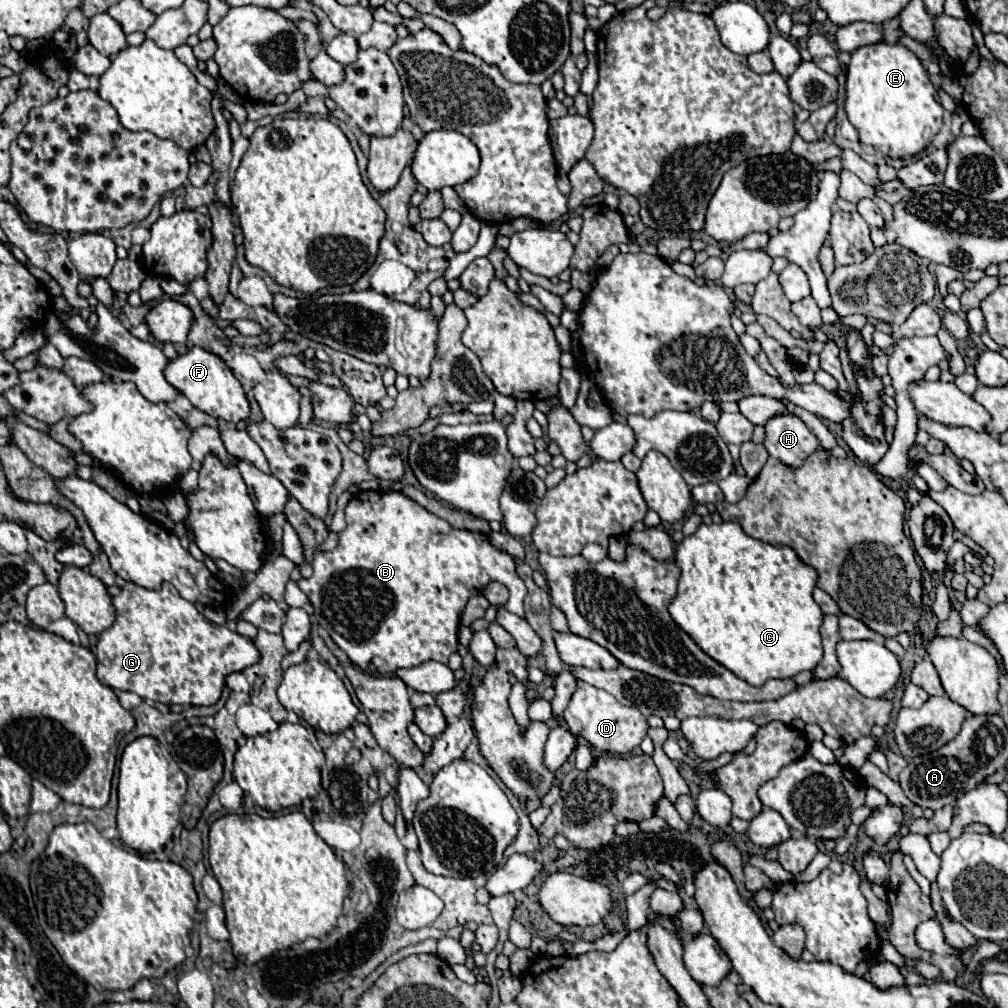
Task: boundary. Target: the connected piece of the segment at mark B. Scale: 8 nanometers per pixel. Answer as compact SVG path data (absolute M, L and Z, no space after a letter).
M357 492L351 502L345 508L345 520L347 526L345 530L339 534L339 544L329 550L329 552L319 552L315 554L311 566L313 566L313 576L311 578L301 578L297 582L297 586L309 596L313 608L315 608L315 618L319 622L319 626L323 626L329 636L335 640L335 644L349 656L349 660L353 664L357 664L363 672L369 674L393 674L397 668L415 668L427 660L437 660L441 664L447 664L449 656L453 652L457 652L457 632L459 632L459 622L461 622L461 612L467 604L467 600L475 594L479 594L491 580L497 580L501 584L505 584L509 588L509 602L507 602L506 609L521 618L525 618L525 610L523 610L523 598L527 594L527 588L523 584L523 580L517 576L515 572L515 562L507 552L497 550L489 538L485 534L479 532L469 532L469 530L455 530L451 528L445 520L441 520L439 516L427 512L425 508L417 506L413 500L409 500L405 494L401 492Z

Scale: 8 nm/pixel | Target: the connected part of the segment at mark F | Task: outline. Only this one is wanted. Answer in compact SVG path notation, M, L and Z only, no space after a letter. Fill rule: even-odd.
M193 346L189 352L179 354L175 360L169 360L163 374L165 374L167 382L173 388L177 388L201 412L221 418L221 420L235 422L235 424L249 418L247 396L245 396L239 380L233 376L233 372L225 366L225 362L219 356L207 352L199 346Z

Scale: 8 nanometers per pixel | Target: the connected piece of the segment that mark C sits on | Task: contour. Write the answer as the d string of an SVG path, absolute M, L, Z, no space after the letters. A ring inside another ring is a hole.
M721 522L721 524L701 524L697 528L695 534L687 536L675 550L675 564L679 566L681 570L681 576L679 576L679 588L677 588L677 596L673 598L673 602L669 604L669 614L671 618L677 622L677 626L687 632L693 642L707 654L711 656L715 662L719 662L721 666L725 666L727 670L731 670L737 678L749 682L751 686L763 686L769 678L793 678L795 674L803 672L803 670L813 670L821 658L823 658L823 648L821 648L821 636L819 636L819 628L821 628L821 622L823 622L823 612L821 608L817 606L817 602L813 600L813 588L817 586L817 572L803 564L797 554L793 552L793 548L789 546L783 546L783 548L777 548L777 546L771 546L767 542L761 542L757 538L751 538L743 532L743 528L737 524L737 522Z

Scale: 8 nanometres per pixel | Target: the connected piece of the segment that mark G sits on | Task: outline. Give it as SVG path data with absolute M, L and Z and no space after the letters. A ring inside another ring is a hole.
M125 582L125 586L121 588L121 592L119 592L117 596L113 596L113 598L111 598L111 602L113 602L113 608L115 608L115 622L113 622L113 626L111 626L111 628L103 630L103 632L97 636L97 646L95 646L97 678L99 678L105 686L109 686L109 688L135 692L135 694L139 694L143 700L149 700L149 702L185 704L185 706L211 706L211 704L215 704L215 702L219 700L219 694L221 694L221 690L223 690L223 686L225 686L225 678L227 678L231 672L239 672L239 670L243 670L243 668L247 668L247 666L253 666L253 664L257 664L257 662L259 662L259 658L261 658L261 656L259 656L259 652L257 652L257 648L253 646L253 642L251 642L249 638L243 638L241 634L231 632L227 626L213 624L211 620L207 620L205 616L201 616L201 614L199 614L199 610L197 610L191 602L183 600L183 598L179 596L179 592L177 592L171 584L167 584L167 582L163 582L161 590L147 590L147 588L141 588L141 586L133 584L133 582ZM193 646L201 652L201 654L199 654L199 658L193 658L193 656L189 654Z

